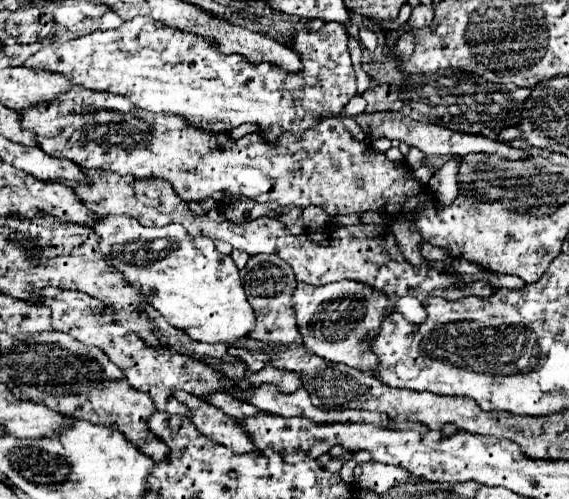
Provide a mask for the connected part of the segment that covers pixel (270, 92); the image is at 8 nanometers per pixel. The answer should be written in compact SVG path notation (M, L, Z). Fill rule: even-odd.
M137 16L131 22L121 24L121 28L117 30L93 32L65 44L43 46L39 52L29 56L23 62L23 66L65 74L67 78L71 78L73 84L83 86L87 90L115 92L127 96L131 98L133 106L139 106L149 112L181 116L187 120L189 126L205 132L229 132L231 128L237 128L245 122L253 122L261 126L261 138L275 144L279 136L285 132L301 136L305 130L317 126L319 116L323 112L339 114L345 108L345 104L357 94L355 70L351 64L347 42L347 28L337 22L327 22L317 32L301 32L297 36L297 42L293 44L293 50L303 54L305 70L285 74L281 68L273 64L249 64L239 54L223 56L207 38L155 24L147 16Z

